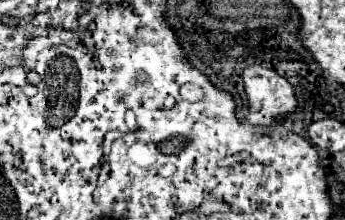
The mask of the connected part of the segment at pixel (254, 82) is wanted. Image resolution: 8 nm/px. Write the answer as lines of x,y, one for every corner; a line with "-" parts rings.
262,65
246,67
244,71
244,91
248,95
248,123
252,125
268,125
272,119
282,119
284,115
296,109
296,97
292,85
280,77
272,69
264,69

